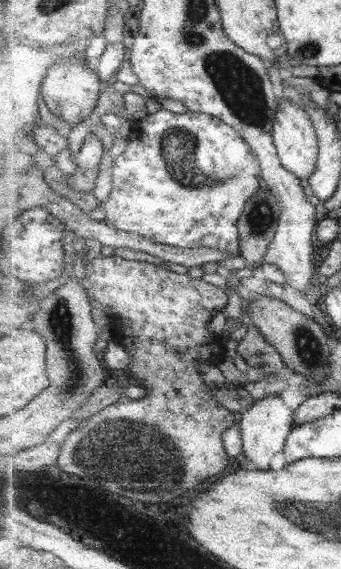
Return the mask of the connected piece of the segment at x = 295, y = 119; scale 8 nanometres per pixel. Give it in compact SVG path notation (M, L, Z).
M282 97L279 99L279 109L276 111L273 139L284 168L295 174L298 179L309 180L312 174L315 173L319 161L320 146L311 115L289 98Z

